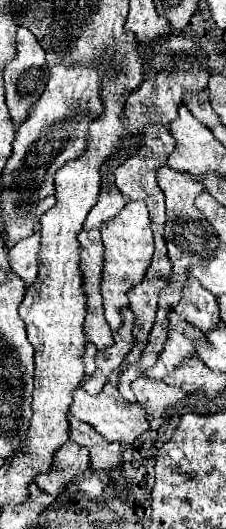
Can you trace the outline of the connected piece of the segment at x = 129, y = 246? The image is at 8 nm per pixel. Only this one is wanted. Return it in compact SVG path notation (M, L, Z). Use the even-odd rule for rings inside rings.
M133 200L123 206L119 216L115 216L111 222L103 224L101 228L103 236L103 280L101 280L101 296L105 304L105 320L113 330L121 326L119 308L129 306L127 292L131 286L139 284L145 276L147 266L151 264L153 256L153 234L149 226L149 214L143 204L143 200Z

